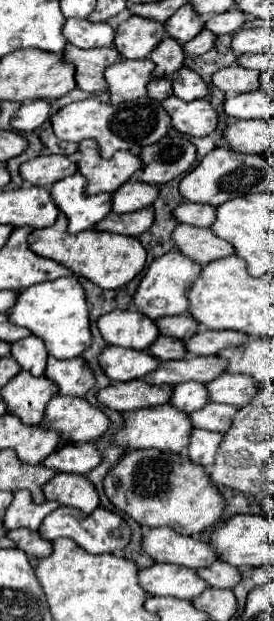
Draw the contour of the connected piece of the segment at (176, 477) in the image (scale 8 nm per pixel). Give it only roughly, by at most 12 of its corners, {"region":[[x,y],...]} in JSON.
{"region":[[129,451],[109,501],[143,527],[199,535],[223,493],[187,455]]}

